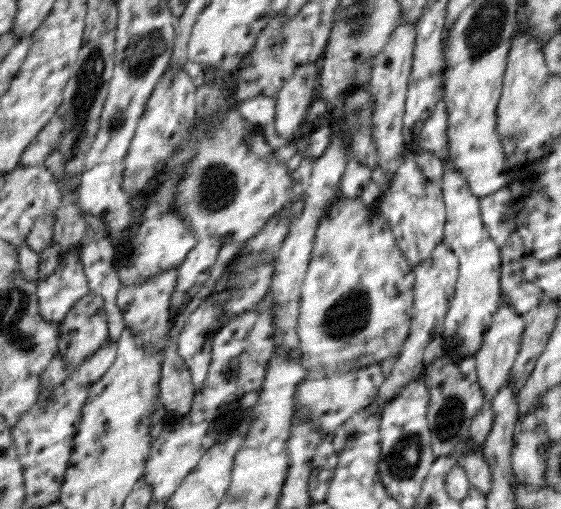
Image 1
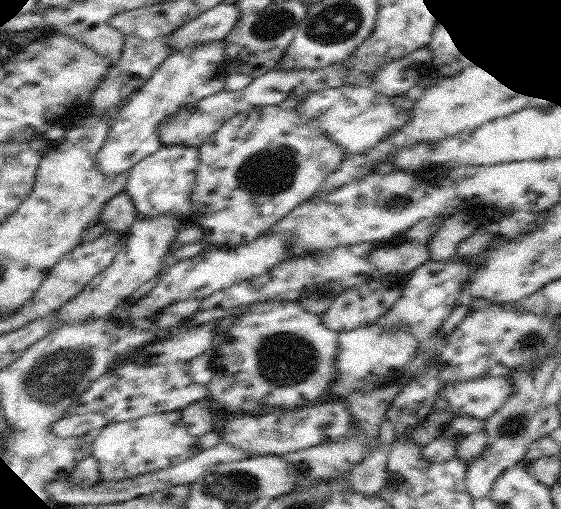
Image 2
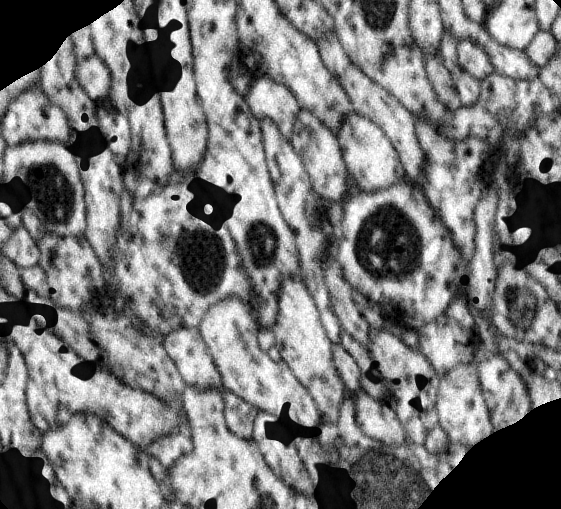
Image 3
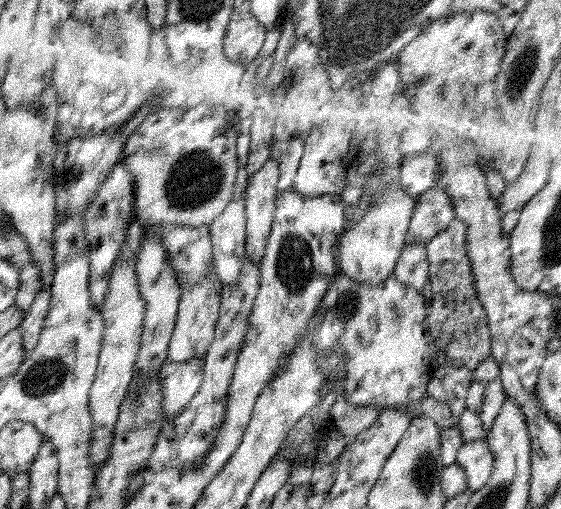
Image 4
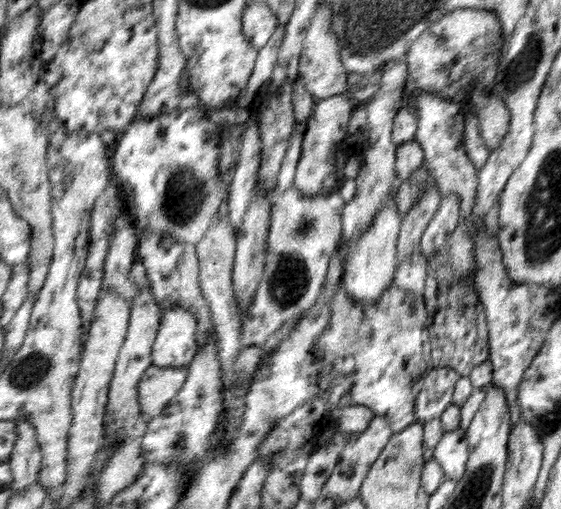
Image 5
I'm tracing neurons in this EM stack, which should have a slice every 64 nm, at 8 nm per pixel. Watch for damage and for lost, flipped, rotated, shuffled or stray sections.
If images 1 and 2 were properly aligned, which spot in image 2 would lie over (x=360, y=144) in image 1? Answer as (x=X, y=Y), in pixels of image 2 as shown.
(x=161, y=273)

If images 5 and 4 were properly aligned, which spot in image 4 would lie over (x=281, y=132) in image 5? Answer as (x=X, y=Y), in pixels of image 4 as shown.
(x=286, y=130)

